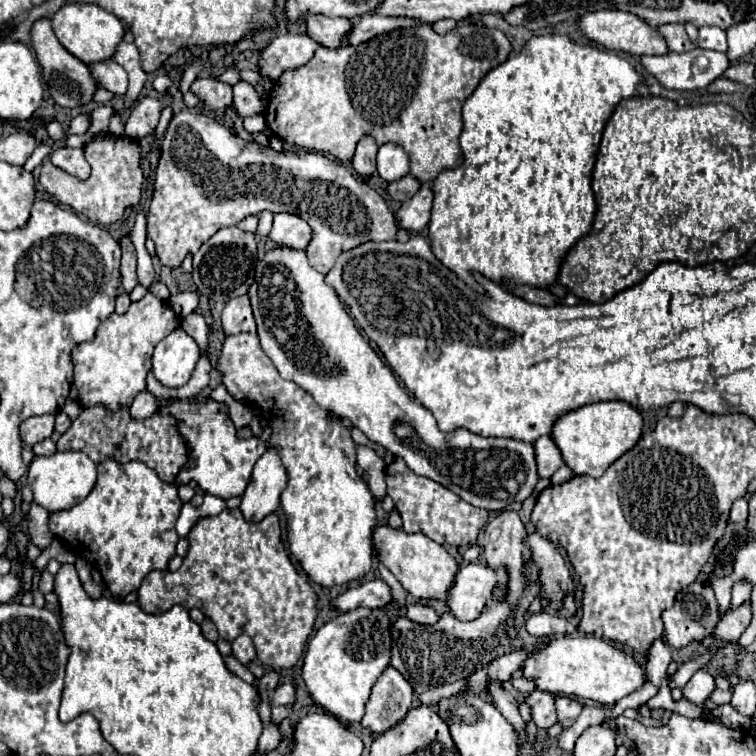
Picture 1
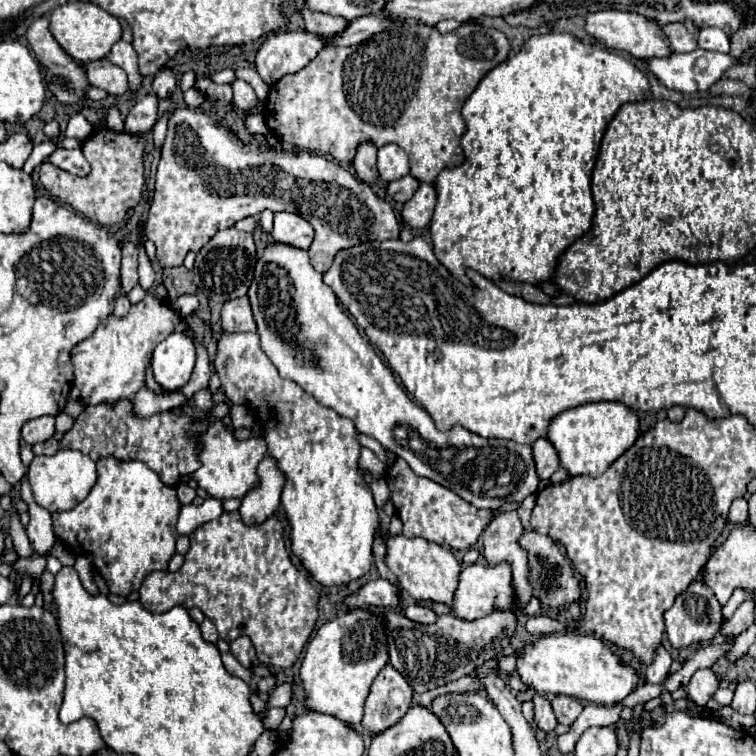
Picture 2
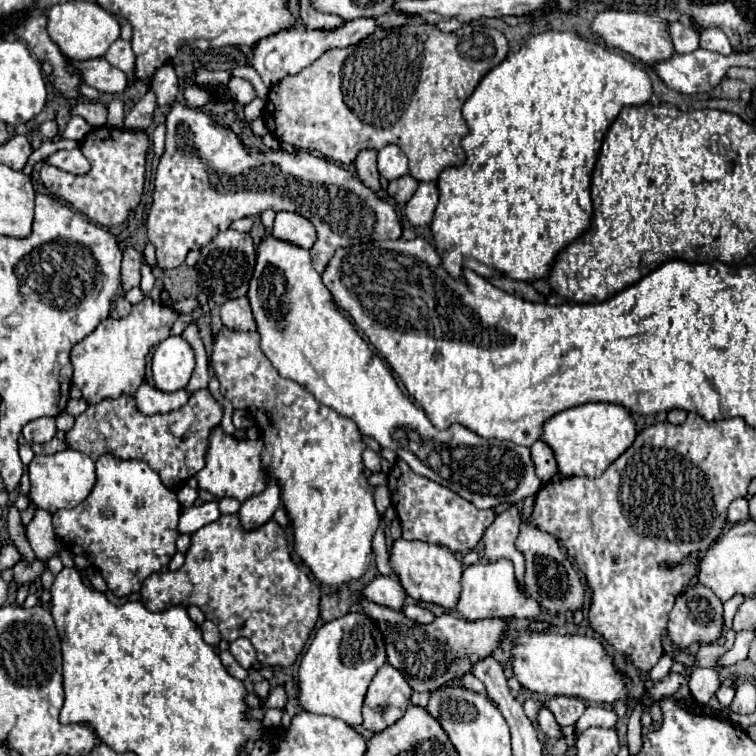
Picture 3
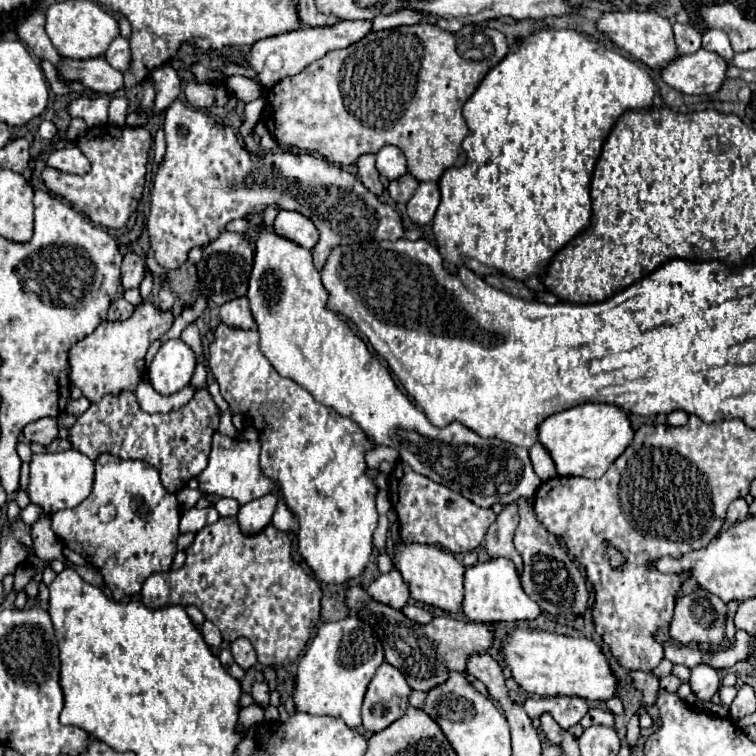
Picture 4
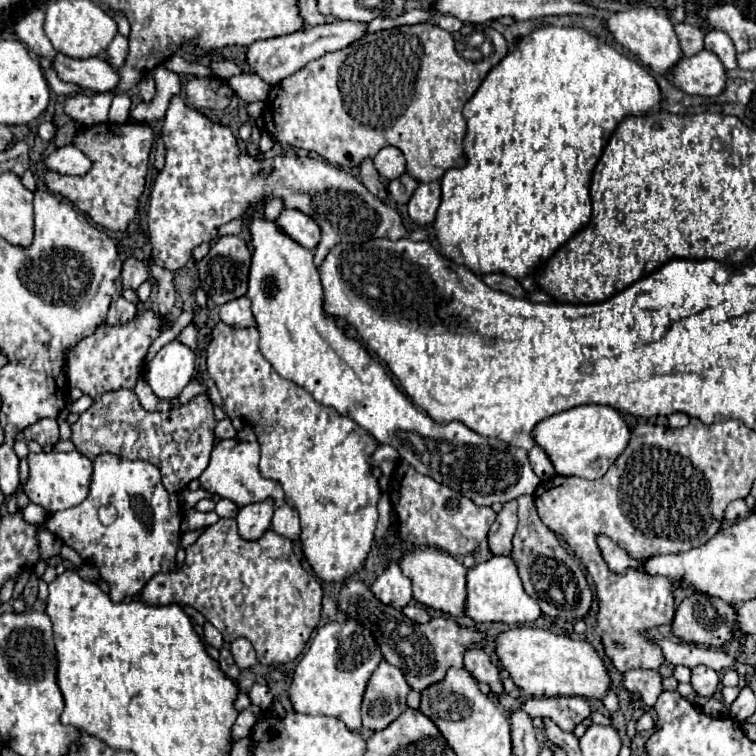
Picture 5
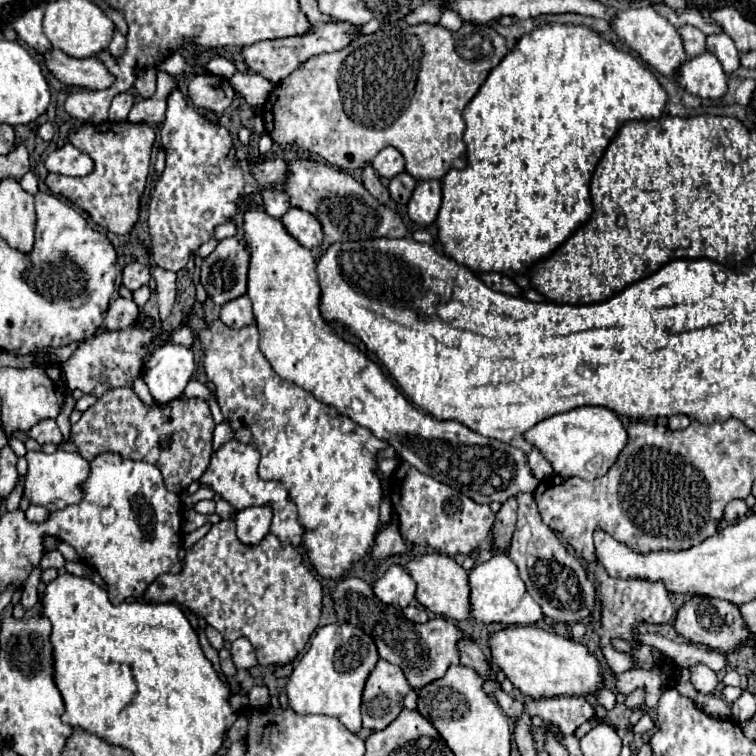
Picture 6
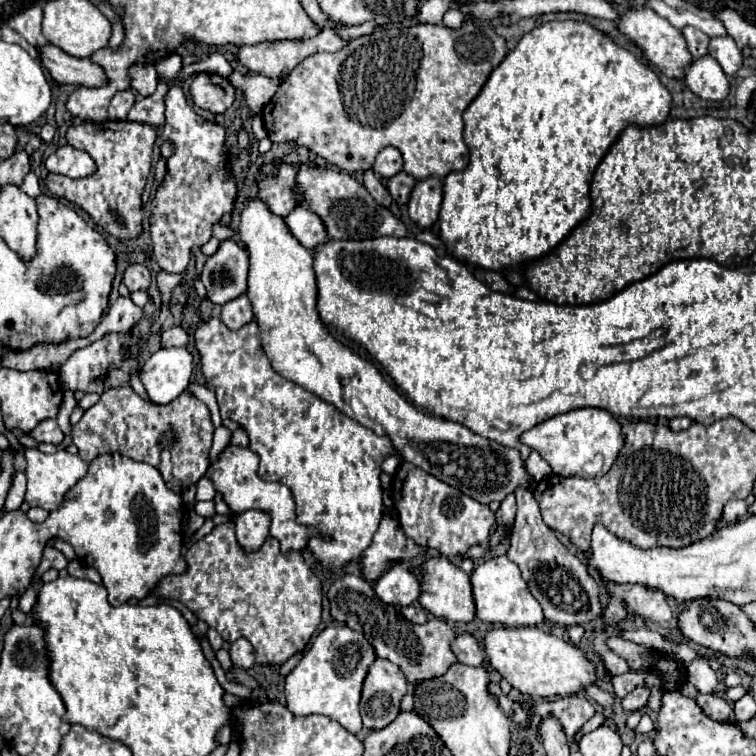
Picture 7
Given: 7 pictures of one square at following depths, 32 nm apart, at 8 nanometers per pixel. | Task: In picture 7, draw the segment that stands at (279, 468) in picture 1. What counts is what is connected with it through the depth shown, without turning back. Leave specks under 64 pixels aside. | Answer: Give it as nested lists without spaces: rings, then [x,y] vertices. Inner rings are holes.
[[[242,512],[236,518],[236,540],[244,552],[258,552],[266,542],[268,534],[268,516],[264,512]]]

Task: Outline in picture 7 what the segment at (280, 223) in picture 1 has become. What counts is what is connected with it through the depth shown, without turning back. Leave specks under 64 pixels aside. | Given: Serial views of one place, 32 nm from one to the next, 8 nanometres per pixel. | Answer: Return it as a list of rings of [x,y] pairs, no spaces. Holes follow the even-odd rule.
[[[302,206],[294,208],[284,220],[286,220],[290,232],[296,236],[296,240],[308,250],[312,250],[316,244],[322,244],[324,240],[328,240],[324,220],[318,214],[314,214],[312,210],[306,210]]]

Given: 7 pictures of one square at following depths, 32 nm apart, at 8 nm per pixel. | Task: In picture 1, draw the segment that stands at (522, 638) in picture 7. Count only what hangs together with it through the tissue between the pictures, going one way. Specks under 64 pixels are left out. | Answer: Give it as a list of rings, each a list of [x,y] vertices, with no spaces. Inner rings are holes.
[[[550,636],[548,640],[542,640],[522,664],[522,674],[524,678],[534,680],[534,686],[538,690],[550,692],[552,696],[574,696],[580,700],[594,700],[604,706],[614,706],[618,700],[638,690],[646,682],[642,666],[632,656],[596,636]]]

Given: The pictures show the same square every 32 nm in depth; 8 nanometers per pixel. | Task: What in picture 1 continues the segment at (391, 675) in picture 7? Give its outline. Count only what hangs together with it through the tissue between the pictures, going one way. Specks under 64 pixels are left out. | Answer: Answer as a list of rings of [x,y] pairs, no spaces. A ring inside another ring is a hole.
[[[386,666],[372,688],[366,702],[366,714],[360,724],[374,734],[386,732],[406,716],[412,706],[412,696],[412,686],[404,676],[394,666]]]

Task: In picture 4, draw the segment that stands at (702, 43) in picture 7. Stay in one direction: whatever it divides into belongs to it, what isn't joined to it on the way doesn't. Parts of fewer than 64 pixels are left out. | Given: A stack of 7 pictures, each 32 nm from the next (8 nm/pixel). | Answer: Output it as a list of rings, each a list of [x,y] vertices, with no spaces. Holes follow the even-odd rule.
[[[674,24],[672,26],[676,36],[676,46],[680,54],[694,54],[702,48],[702,32],[692,24]]]

